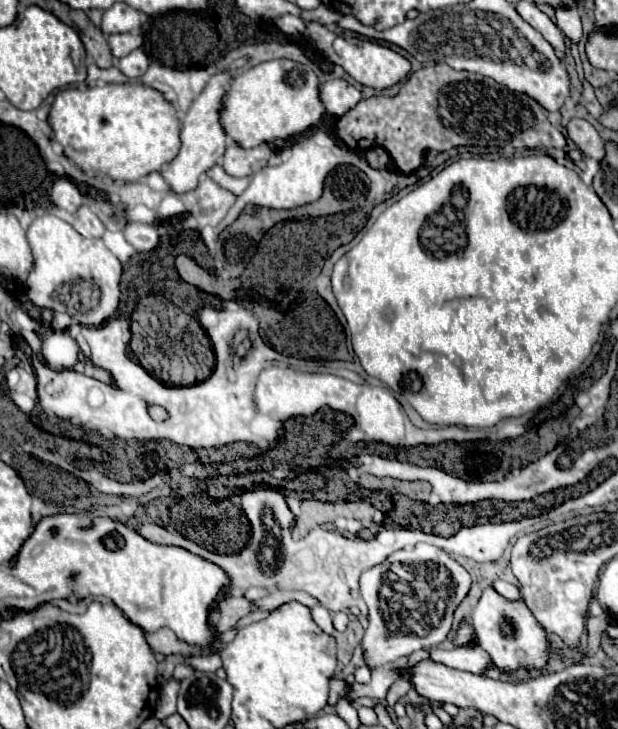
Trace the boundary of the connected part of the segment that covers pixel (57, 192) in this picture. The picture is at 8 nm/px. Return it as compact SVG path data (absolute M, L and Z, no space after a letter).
M58 177L54 181L54 187L52 187L52 193L50 193L50 199L56 207L68 211L68 213L76 213L82 205L82 195L76 187L74 181L70 181L68 177Z

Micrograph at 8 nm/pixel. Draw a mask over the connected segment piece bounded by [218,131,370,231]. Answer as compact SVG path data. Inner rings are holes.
M318 131L316 135L300 139L298 143L292 145L292 155L288 161L284 161L278 167L264 167L252 177L248 189L236 199L236 203L230 207L228 215L218 225L218 231L226 229L240 215L240 211L250 203L260 205L260 207L270 207L270 209L294 209L294 207L300 207L300 205L306 205L306 203L320 199L326 175L330 173L330 169L334 169L340 163L354 163L354 165L360 163L362 171L366 171L366 167L370 167L354 151L340 147L334 139L330 139L322 131Z

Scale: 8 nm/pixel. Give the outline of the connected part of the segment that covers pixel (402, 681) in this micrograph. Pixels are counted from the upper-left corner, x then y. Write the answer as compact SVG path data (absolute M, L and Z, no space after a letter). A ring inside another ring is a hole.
M405 675L400 677L400 679L396 680L392 687L388 690L386 701L387 707L393 708L394 704L398 701L399 697L402 697L408 693L408 691L412 688L410 683L409 675Z

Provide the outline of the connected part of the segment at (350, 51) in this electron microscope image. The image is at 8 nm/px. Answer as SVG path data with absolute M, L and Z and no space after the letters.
M336 37L334 43L320 43L320 49L326 53L326 57L332 63L340 65L354 81L362 83L364 87L372 87L376 91L390 89L392 85L396 85L400 79L404 79L410 73L410 61L408 59L404 59L396 51L382 47L382 45L376 45L372 41L364 41L364 43L356 45L356 43L342 39L342 37Z

